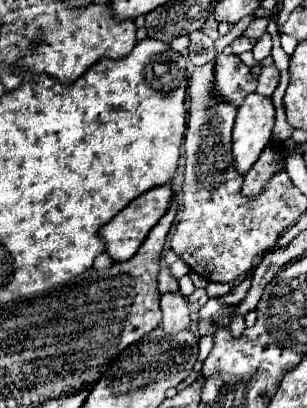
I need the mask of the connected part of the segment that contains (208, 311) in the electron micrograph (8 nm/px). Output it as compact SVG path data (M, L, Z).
M210 298L209 301L201 307L199 311L200 319L208 318L213 316L224 303L219 302L218 299Z

